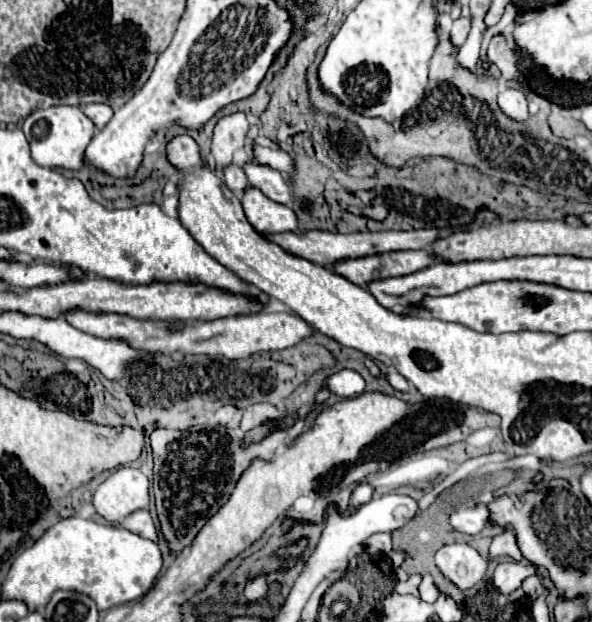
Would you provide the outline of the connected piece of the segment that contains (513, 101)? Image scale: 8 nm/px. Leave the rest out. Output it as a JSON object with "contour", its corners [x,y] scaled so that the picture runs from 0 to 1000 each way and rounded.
{"contour":[[[848,141],[841,151],[841,170],[851,183],[858,183],[861,190],[882,196],[892,190],[892,161],[885,154],[885,148],[872,145],[872,141]]]}

